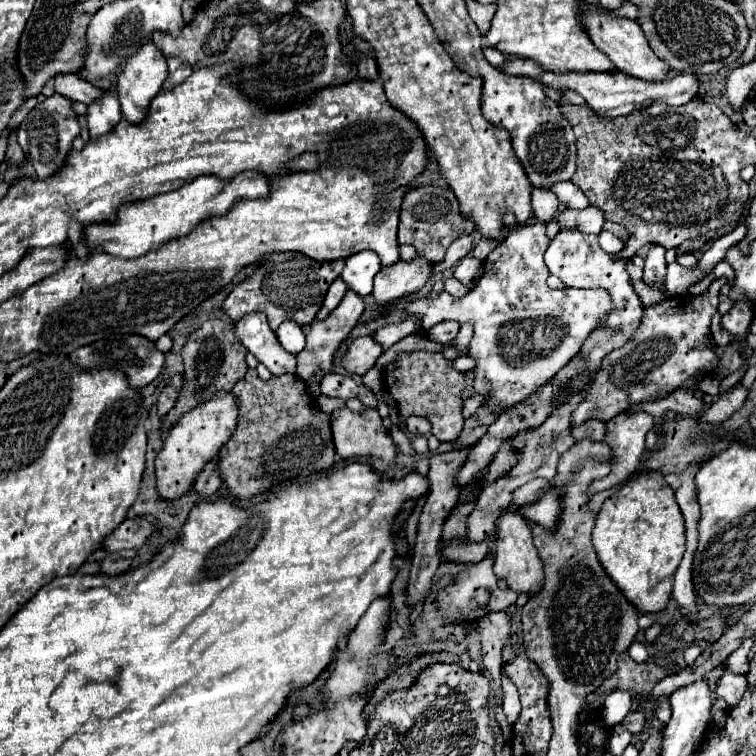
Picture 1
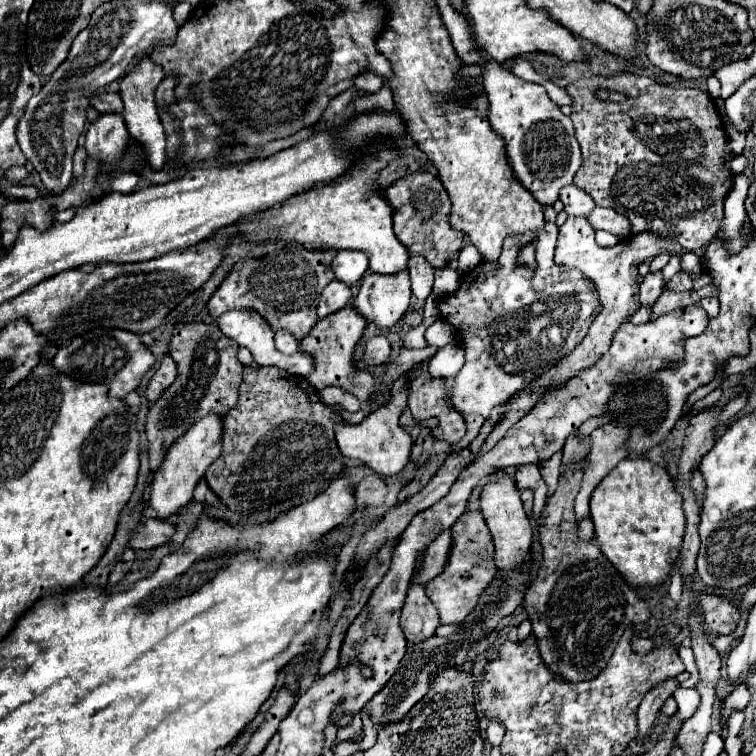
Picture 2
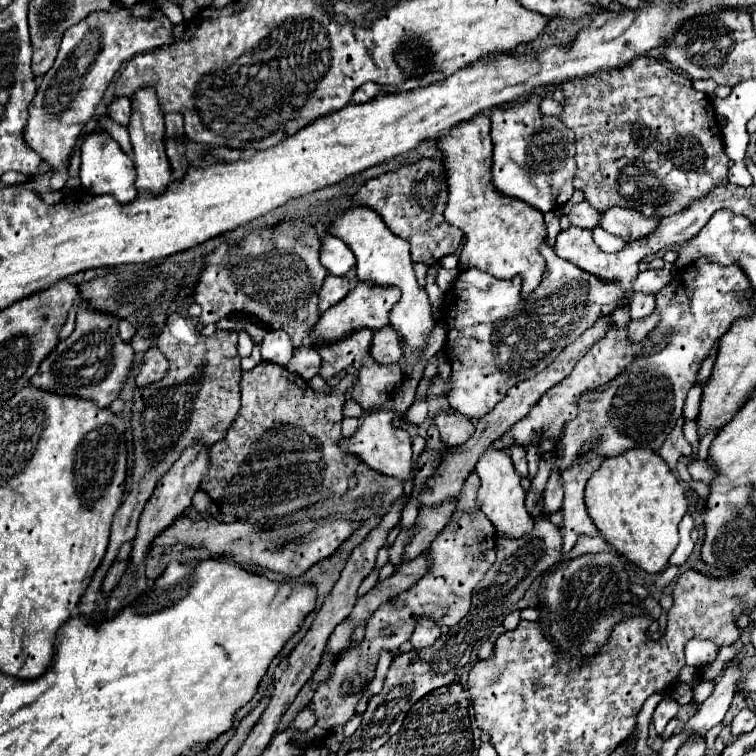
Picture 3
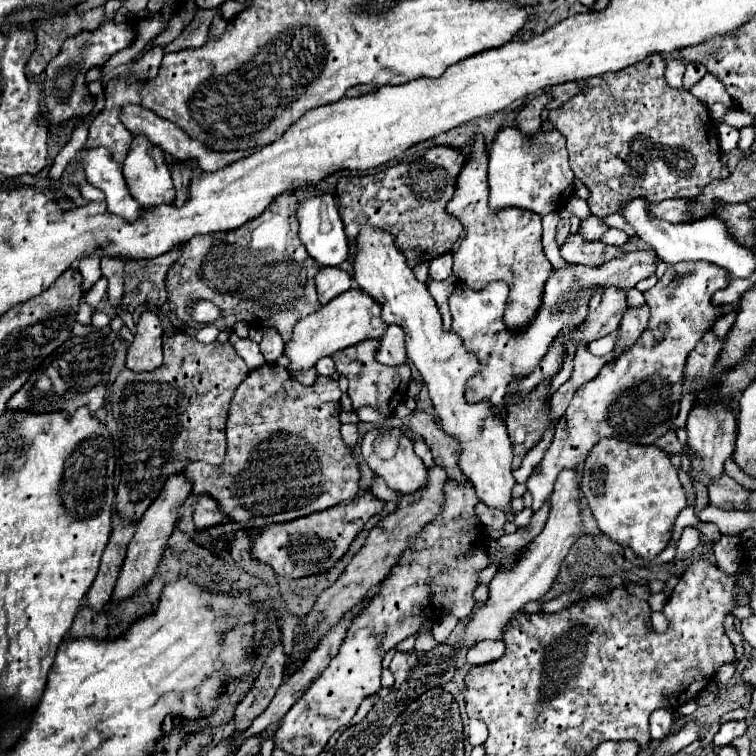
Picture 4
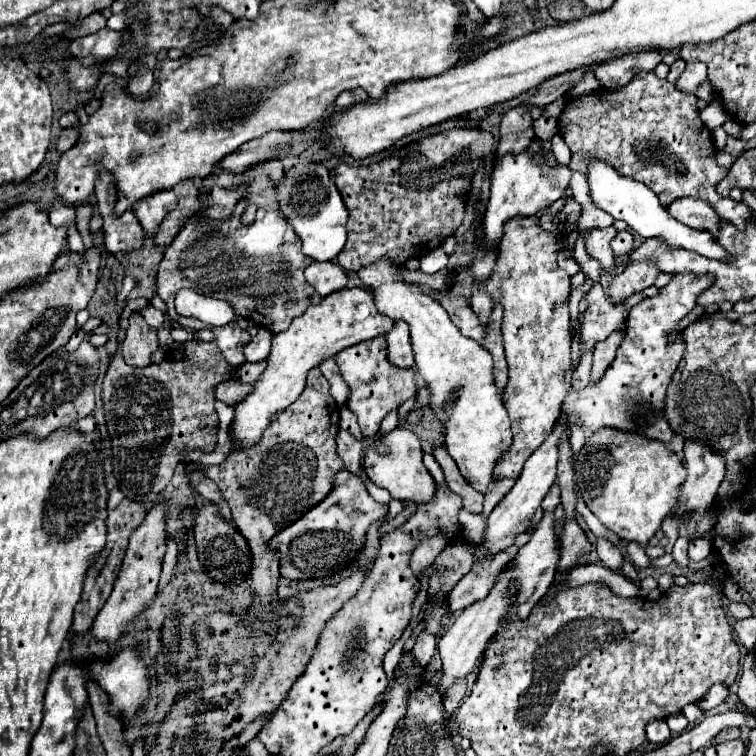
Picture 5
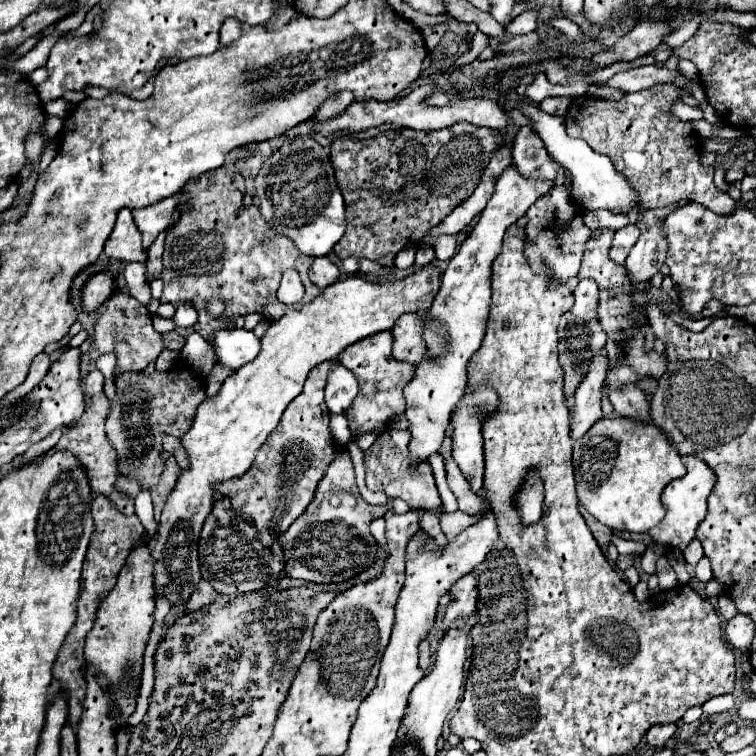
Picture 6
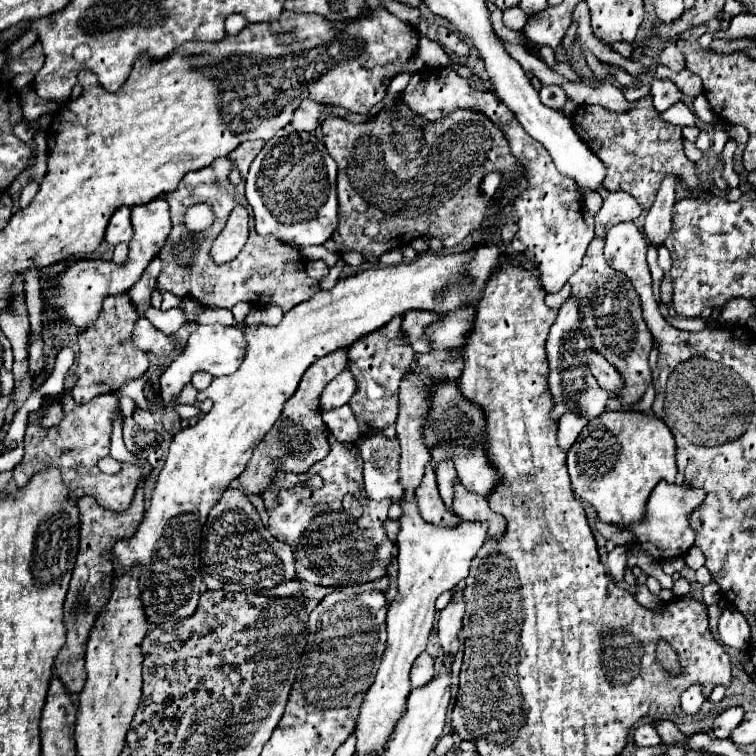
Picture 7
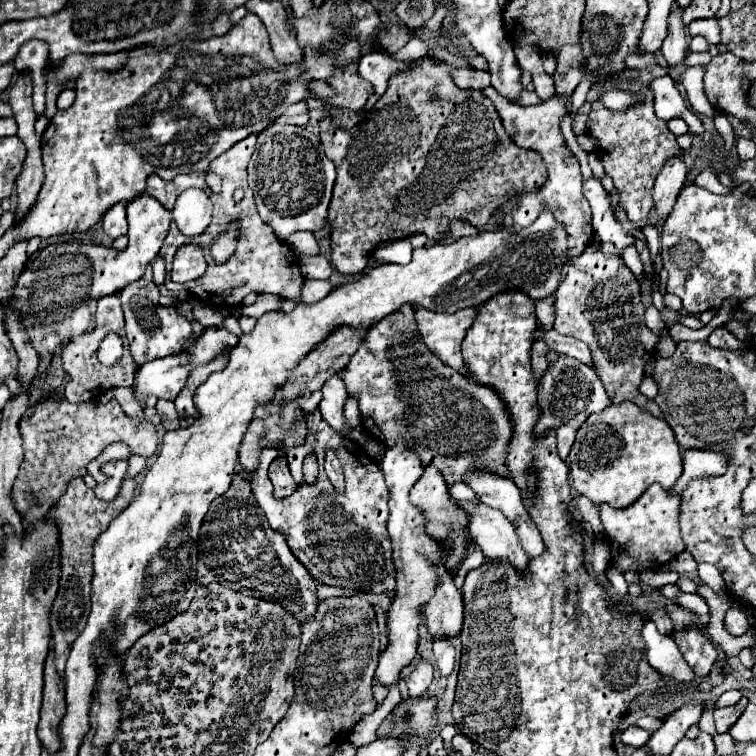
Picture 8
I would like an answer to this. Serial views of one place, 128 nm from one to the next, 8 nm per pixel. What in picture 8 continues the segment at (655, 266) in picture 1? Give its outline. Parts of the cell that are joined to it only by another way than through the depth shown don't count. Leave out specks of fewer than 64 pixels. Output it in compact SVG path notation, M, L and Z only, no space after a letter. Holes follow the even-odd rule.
M560 428L560 430L556 430L556 438L558 438L558 454L566 460L568 458L568 452L570 452L570 448L572 448L572 444L574 444L574 436L576 436L576 430L572 430L572 428Z

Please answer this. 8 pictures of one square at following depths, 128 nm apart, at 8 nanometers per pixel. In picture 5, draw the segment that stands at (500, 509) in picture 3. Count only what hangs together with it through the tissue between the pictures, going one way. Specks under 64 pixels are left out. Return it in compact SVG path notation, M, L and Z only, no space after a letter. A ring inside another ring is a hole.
M388 258L370 266L363 266L357 274L368 288L372 288L376 308L382 314L394 320L402 318L404 322L408 322L416 368L432 390L432 408L442 420L448 454L456 460L466 482L474 490L486 492L488 484L494 480L492 468L500 458L500 452L508 448L512 436L510 418L494 382L490 352L484 350L476 340L462 336L462 332L452 324L448 312L440 306L440 302L424 294L420 288L402 282L398 278L396 264L392 264ZM452 390L460 390L460 396L454 404L454 412L450 416L444 416L442 404Z

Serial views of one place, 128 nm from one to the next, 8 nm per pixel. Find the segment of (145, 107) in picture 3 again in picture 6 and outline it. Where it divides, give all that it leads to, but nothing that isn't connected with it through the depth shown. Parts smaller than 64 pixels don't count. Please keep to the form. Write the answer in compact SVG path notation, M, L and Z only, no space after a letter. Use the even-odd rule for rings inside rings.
M170 196L170 198L160 200L160 204L152 204L148 208L140 208L140 210L132 210L134 222L136 222L136 226L140 228L140 234L142 234L144 252L152 246L156 236L160 232L168 230L168 226L174 222L176 200L178 200L178 196Z

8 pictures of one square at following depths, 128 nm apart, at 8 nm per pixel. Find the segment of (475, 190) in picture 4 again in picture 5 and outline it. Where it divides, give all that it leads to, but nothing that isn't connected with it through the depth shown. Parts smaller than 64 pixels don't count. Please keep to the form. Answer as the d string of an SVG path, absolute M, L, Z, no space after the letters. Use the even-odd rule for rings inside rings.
M518 216L516 220L504 226L504 240L500 240L500 256L492 276L484 282L484 286L474 284L470 306L474 314L480 318L482 324L488 324L492 308L500 304L504 308L502 320L502 336L504 336L504 350L508 360L510 378L504 388L504 406L512 420L512 444L506 454L496 462L494 476L496 478L518 478L526 458L548 438L548 434L556 428L556 424L564 418L564 398L570 390L570 376L572 376L572 358L570 358L570 344L572 344L572 328L570 328L570 276L558 268L556 258L562 250L562 234L560 232L546 232L538 218Z

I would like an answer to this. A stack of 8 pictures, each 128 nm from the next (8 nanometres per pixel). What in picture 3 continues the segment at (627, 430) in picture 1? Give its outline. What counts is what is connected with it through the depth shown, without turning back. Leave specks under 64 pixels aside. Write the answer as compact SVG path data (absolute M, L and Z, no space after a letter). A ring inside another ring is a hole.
M582 458L574 468L568 468L560 474L562 488L564 488L564 504L560 508L564 524L560 526L562 534L562 552L570 552L576 544L578 536L598 536L598 528L594 526L592 518L588 516L584 504L584 486L588 476L600 466L604 458Z

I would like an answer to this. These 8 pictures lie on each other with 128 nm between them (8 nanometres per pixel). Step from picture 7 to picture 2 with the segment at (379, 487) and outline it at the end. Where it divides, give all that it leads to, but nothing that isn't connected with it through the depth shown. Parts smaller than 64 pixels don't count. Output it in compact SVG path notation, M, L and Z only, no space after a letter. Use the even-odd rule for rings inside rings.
M438 320L438 322L434 322L432 326L426 328L426 342L428 342L428 346L440 348L440 346L450 344L452 340L454 340L454 330L450 328L448 322ZM414 364L406 374L402 374L396 382L394 382L394 390L390 392L390 398L384 406L376 408L372 414L368 414L360 424L350 426L350 424L340 424L340 428L336 428L336 442L338 448L342 452L342 456L346 458L356 458L360 462L364 462L368 468L372 468L376 474L382 476L394 476L398 472L402 472L402 468L410 462L410 450L412 450L412 438L410 434L400 428L398 418L404 412L404 408L408 406L408 392L410 392L410 380L416 378L420 374L422 366Z

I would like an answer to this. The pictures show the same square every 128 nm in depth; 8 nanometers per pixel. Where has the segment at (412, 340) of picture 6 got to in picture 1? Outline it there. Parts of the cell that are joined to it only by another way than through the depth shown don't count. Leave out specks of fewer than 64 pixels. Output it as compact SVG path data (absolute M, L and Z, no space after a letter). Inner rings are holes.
M364 336L364 338L358 338L350 344L342 364L348 372L364 376L370 368L374 368L376 360L382 352L384 352L384 348L372 336Z

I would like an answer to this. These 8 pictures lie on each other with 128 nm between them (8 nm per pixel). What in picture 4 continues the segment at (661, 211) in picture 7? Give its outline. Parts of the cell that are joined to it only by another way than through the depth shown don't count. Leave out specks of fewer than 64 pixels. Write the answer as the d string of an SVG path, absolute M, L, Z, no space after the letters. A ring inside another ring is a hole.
M604 288L600 306L594 312L590 312L586 322L576 330L574 342L588 344L596 338L602 338L602 336L608 336L610 332L614 332L624 316L624 312L628 310L626 298L628 298L626 288Z

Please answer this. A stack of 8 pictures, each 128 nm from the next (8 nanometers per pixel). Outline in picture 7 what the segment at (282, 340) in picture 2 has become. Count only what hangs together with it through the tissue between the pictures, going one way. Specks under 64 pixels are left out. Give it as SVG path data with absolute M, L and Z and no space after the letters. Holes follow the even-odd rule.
M214 324L214 326L200 326L194 334L190 334L186 348L180 352L180 356L176 360L172 360L170 366L164 368L164 372L160 374L160 392L162 392L162 402L166 402L166 406L174 408L178 412L178 416L182 420L192 420L200 414L200 408L196 406L184 406L178 404L178 396L182 392L182 388L186 384L190 384L190 378L194 372L204 370L212 376L224 376L224 374L232 374L238 370L240 360L244 358L244 336L242 330L236 326L222 326L222 324Z

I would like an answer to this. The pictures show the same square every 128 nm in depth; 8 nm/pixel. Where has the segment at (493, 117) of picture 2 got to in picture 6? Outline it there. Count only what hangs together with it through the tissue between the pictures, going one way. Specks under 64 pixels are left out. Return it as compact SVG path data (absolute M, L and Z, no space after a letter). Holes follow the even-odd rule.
M506 168L498 180L496 190L486 208L480 214L478 224L470 232L470 236L460 244L460 250L456 256L448 262L448 268L442 276L442 286L434 298L430 318L438 320L448 334L448 348L446 352L438 356L426 356L420 364L416 364L416 372L410 382L404 386L404 398L406 398L406 418L410 422L410 460L412 470L420 462L426 462L430 454L436 454L444 430L450 424L450 416L464 396L466 388L466 364L472 358L472 354L480 348L484 332L486 332L486 320L488 320L488 308L490 308L490 266L492 260L500 254L502 248L502 236L510 224L514 224L524 212L540 198L544 192L548 192L552 184L546 180L528 180L516 172L516 168Z

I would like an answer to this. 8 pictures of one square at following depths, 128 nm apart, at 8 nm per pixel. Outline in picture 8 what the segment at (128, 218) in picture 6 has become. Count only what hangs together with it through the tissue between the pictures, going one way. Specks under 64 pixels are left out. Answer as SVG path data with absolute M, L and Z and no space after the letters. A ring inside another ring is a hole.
M114 204L112 208L108 208L102 216L102 228L110 238L118 238L122 234L128 232L128 224L126 224L126 206Z

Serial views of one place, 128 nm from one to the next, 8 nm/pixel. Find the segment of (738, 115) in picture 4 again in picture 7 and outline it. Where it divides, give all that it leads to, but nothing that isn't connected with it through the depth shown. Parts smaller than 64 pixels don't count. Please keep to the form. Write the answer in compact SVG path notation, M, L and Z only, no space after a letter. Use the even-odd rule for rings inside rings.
M653 77L651 94L654 100L654 108L656 108L658 112L668 110L672 104L676 104L676 102L682 100L682 94L680 94L680 90L676 88L676 84L674 84L672 80L667 79L659 80ZM670 98L672 98L672 104L662 104L662 102L666 102L666 100L670 100Z

